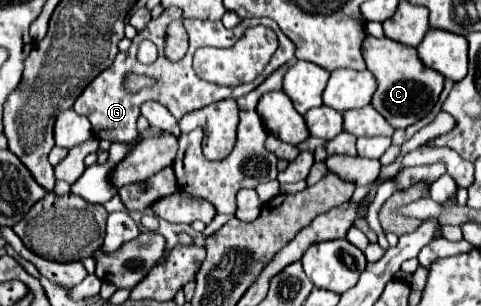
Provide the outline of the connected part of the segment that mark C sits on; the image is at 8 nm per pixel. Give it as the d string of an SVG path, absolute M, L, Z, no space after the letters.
M366 36L362 44L362 54L364 54L368 70L378 80L378 90L374 92L372 106L394 128L408 128L410 124L416 124L418 120L422 120L434 108L444 88L444 76L420 64L420 56L416 54L416 48L398 44L396 40L390 40L390 38Z

